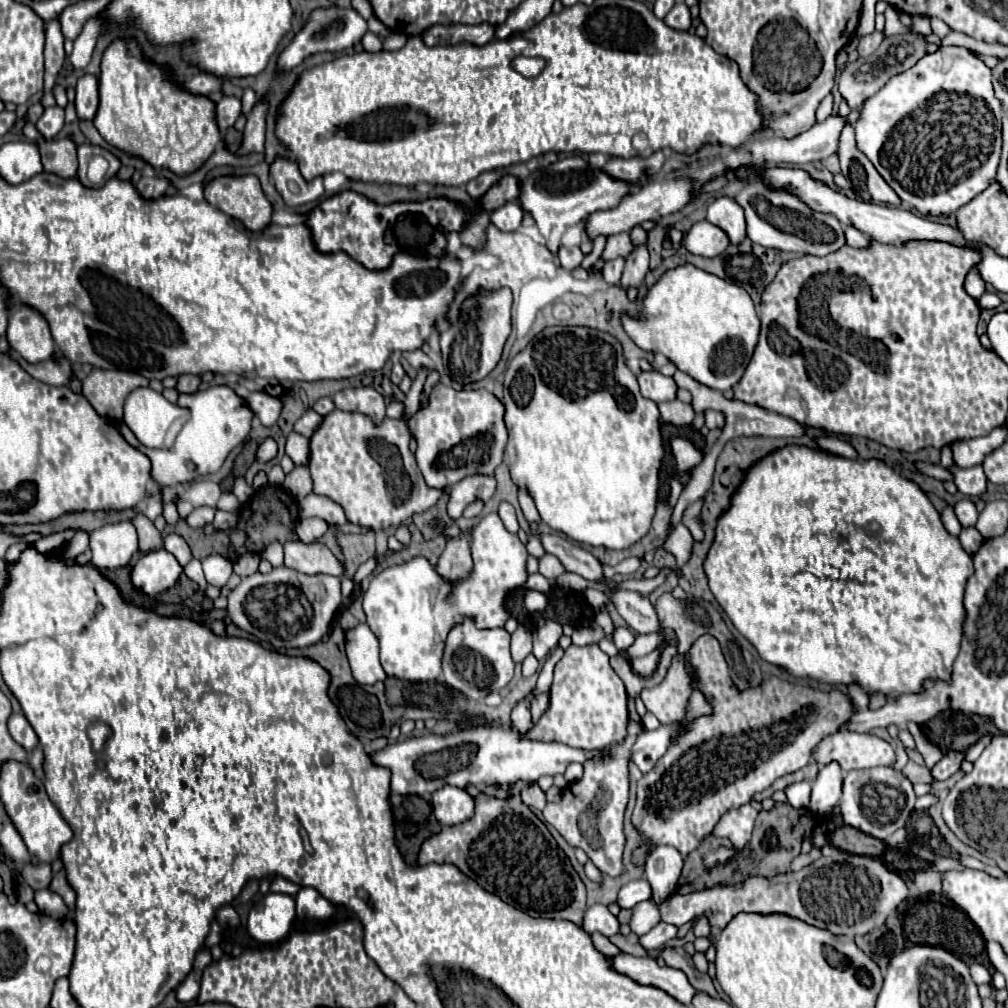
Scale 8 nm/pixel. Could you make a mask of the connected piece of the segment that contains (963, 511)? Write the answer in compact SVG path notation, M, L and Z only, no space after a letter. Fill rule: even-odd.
M963 499L955 505L955 515L963 527L973 527L977 523L977 509L969 499Z

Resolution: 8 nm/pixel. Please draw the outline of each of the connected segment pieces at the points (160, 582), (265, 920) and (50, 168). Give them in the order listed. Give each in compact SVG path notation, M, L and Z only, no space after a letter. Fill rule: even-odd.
M157 549L157 551L145 553L133 565L131 585L137 591L151 597L151 595L157 595L157 593L173 587L181 573L183 573L183 569L177 563L177 559L169 551Z
M269 893L251 909L247 931L259 943L277 943L289 935L295 919L295 899L283 893Z
M25 123L23 133L31 141L39 141L39 153L43 171L53 173L57 177L71 179L77 175L77 147L71 139L59 139L59 141L45 141L33 123Z

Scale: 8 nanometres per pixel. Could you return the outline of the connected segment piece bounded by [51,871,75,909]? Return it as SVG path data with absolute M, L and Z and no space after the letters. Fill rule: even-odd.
M61 871L61 873L55 873L55 875L53 875L51 891L59 893L59 895L63 897L65 905L67 905L69 909L75 909L75 893L73 893L71 885L67 883L67 875L65 875L65 871Z

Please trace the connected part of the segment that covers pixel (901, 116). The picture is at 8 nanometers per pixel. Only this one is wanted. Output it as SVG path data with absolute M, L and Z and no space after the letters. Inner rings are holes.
M939 47L935 53L929 53L921 61L917 61L917 65L911 67L909 71L891 77L889 83L879 93L869 97L865 101L865 105L861 107L861 119L855 123L855 143L857 143L857 149L875 165L875 169L881 173L881 177L901 197L901 201L913 205L925 217L927 215L949 217L949 215L957 213L957 209L967 205L973 197L983 193L995 181L999 155L1001 155L1001 103L993 95L991 79L993 79L991 69L983 61L979 61L969 49L963 49L963 47Z

